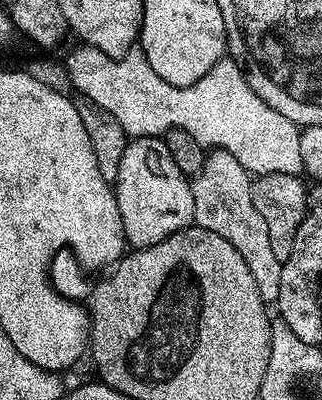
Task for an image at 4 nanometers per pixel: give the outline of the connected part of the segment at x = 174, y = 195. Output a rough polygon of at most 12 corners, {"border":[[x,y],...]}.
{"border":[[162,137],[128,141],[113,189],[128,247],[194,223]]}

